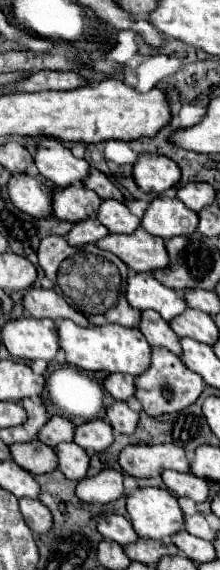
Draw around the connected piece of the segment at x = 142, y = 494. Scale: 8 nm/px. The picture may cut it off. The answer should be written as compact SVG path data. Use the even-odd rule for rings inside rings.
M138 488L126 498L128 518L140 538L168 540L184 528L178 500L166 488Z

